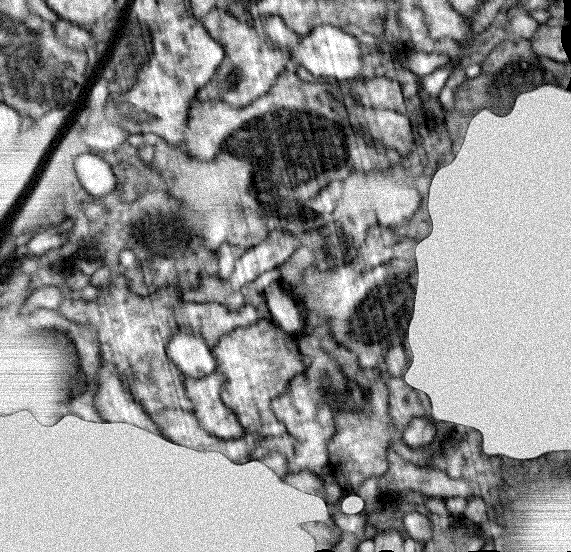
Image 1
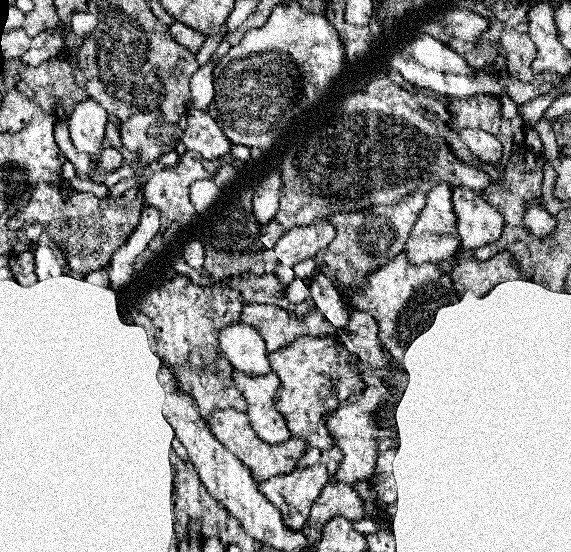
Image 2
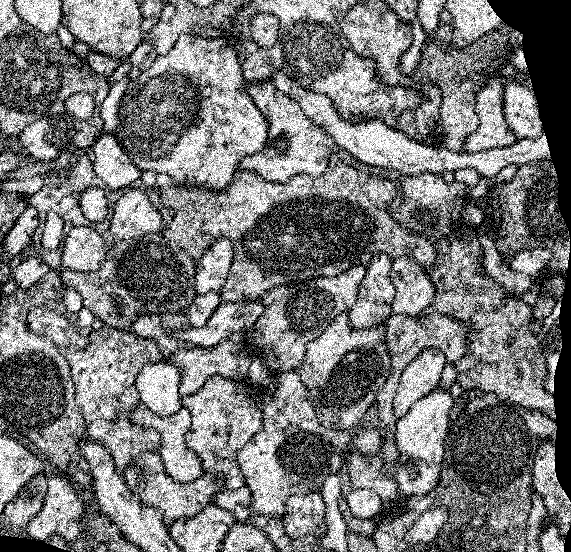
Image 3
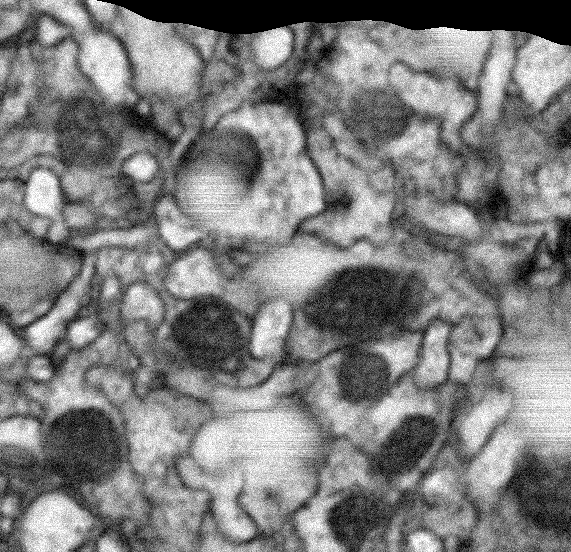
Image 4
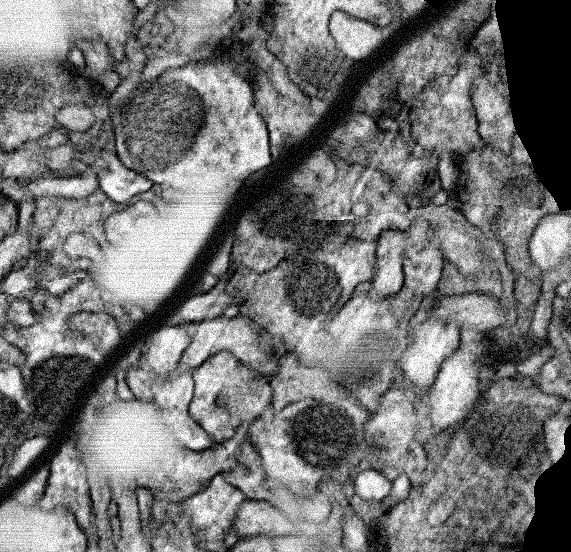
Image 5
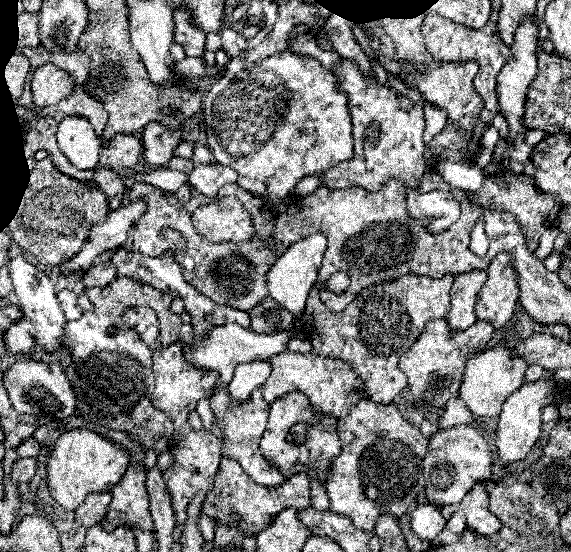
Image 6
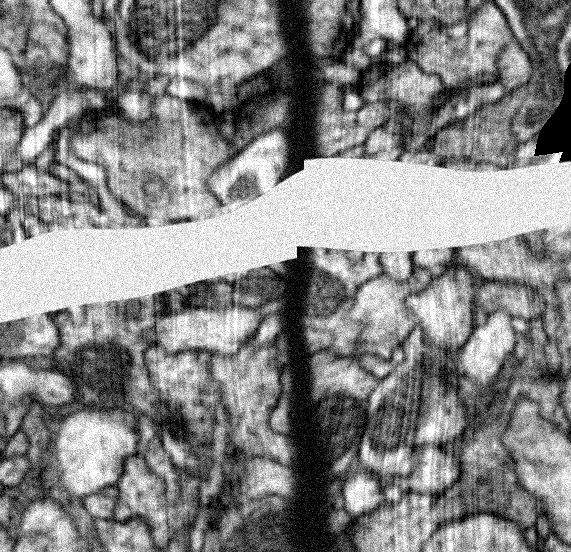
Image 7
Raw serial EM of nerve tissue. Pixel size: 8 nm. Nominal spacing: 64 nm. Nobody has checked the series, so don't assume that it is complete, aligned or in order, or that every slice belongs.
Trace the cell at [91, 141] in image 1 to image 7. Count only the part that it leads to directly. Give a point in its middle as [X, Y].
[136, 106]

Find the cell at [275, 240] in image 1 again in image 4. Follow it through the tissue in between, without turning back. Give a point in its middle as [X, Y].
[287, 380]

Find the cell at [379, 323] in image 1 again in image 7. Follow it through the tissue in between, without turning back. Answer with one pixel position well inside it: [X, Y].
[382, 310]

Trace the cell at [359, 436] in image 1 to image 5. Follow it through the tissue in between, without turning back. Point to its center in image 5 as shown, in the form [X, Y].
[316, 509]

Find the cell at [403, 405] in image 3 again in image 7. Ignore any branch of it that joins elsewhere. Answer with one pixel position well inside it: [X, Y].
[444, 309]

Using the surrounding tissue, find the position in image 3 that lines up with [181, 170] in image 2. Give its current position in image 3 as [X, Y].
[68, 175]

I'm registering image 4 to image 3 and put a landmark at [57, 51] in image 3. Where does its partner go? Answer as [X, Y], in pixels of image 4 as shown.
[119, 110]

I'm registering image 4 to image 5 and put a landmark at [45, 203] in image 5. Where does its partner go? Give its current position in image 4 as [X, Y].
[108, 253]

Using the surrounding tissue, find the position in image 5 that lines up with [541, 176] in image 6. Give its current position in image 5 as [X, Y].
[417, 133]

